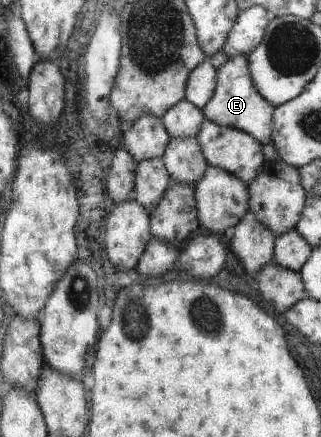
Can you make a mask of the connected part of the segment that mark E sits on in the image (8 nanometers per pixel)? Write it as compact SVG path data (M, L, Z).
M236 56L235 58L228 58L228 61L216 71L217 84L214 95L204 106L203 114L205 117L221 126L243 131L251 135L263 146L272 144L271 133L275 107L256 91L256 86L250 75L247 57Z

